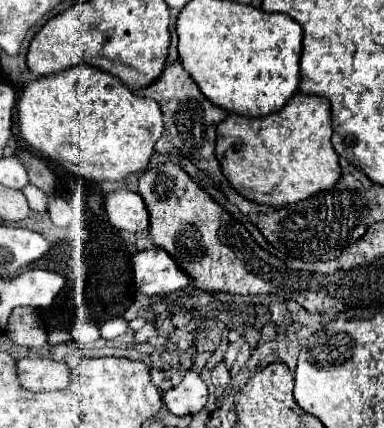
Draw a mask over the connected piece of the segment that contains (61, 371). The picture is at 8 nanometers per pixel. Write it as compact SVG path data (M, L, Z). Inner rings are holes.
M29 356L17 360L19 384L31 392L63 390L69 384L69 368L63 362L49 360L45 356Z

